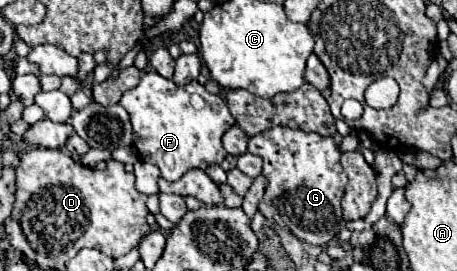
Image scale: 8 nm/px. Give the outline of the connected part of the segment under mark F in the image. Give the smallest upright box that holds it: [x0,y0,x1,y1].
[119,71,235,181]

